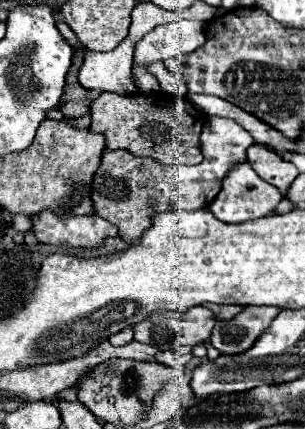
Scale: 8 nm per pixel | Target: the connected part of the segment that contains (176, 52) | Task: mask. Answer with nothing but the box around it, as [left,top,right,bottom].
[133,19,205,93]

